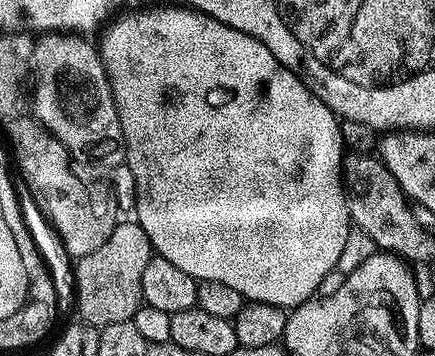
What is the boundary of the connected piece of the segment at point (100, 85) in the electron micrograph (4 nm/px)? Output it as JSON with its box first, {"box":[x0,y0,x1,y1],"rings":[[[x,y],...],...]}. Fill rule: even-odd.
{"box":[31,30,125,169],"rings":[[[54,30],[42,35],[34,43],[31,68],[35,76],[37,72],[37,89],[33,92],[33,104],[37,107],[35,116],[41,127],[61,143],[74,161],[105,160],[104,167],[110,169],[116,164],[125,163],[125,139],[101,53],[85,40],[88,39],[81,34],[66,34],[64,31]]]}

